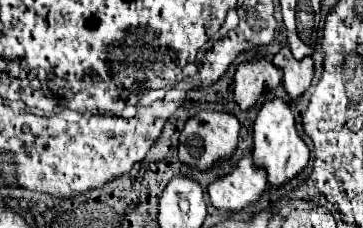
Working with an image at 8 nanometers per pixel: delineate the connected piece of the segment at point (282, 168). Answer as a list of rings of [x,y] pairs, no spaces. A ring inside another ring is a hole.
[[[271,98],[267,100],[255,120],[255,146],[253,146],[253,160],[255,166],[261,166],[267,170],[267,180],[273,188],[285,184],[287,180],[295,178],[307,164],[309,160],[309,148],[305,144],[305,140],[299,136],[297,132],[297,122],[295,116],[291,112],[291,106],[281,100],[281,98]]]

